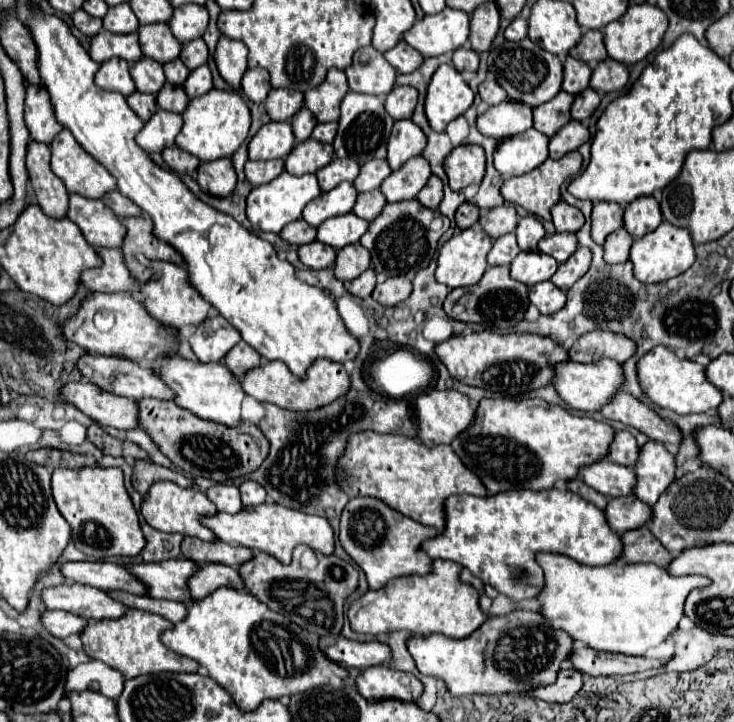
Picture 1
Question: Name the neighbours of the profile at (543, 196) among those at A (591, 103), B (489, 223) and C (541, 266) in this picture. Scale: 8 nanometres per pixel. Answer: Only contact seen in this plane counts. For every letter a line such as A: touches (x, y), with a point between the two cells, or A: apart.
A: apart
B: touches (514, 204)
C: apart

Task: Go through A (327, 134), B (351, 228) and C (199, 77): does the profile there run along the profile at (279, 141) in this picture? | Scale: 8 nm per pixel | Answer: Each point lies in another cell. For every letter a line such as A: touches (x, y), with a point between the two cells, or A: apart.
A: apart
B: apart
C: apart

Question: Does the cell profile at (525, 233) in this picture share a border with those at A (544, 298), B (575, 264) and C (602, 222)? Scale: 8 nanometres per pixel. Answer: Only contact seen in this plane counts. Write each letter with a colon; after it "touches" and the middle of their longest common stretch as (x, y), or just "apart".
A: apart
B: apart
C: apart

